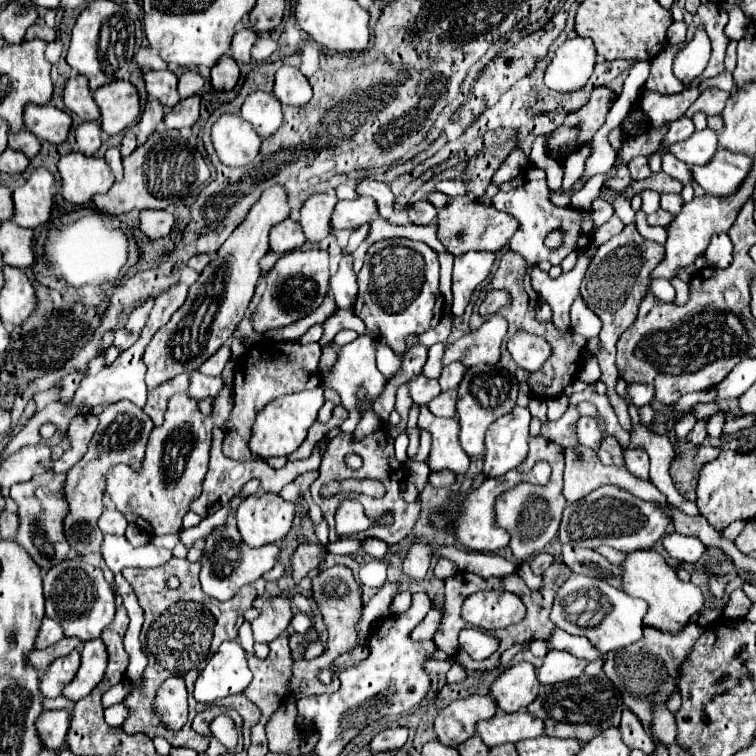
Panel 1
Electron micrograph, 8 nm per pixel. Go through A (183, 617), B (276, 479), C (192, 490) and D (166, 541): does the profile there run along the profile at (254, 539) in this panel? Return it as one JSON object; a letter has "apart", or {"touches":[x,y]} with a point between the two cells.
{"A":"apart","B":{"touches":[270,491]},"C":"apart","D":"apart"}

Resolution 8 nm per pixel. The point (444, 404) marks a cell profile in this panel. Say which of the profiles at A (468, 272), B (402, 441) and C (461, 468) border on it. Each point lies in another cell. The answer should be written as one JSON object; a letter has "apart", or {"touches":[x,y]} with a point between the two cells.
{"A":"apart","B":"apart","C":{"touches":[438,416]}}

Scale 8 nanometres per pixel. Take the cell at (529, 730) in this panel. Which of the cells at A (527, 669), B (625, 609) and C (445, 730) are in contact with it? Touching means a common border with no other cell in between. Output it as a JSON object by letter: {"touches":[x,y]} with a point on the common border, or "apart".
{"A":{"touches":[511,712]},"B":"apart","C":{"touches":[484,720]}}

